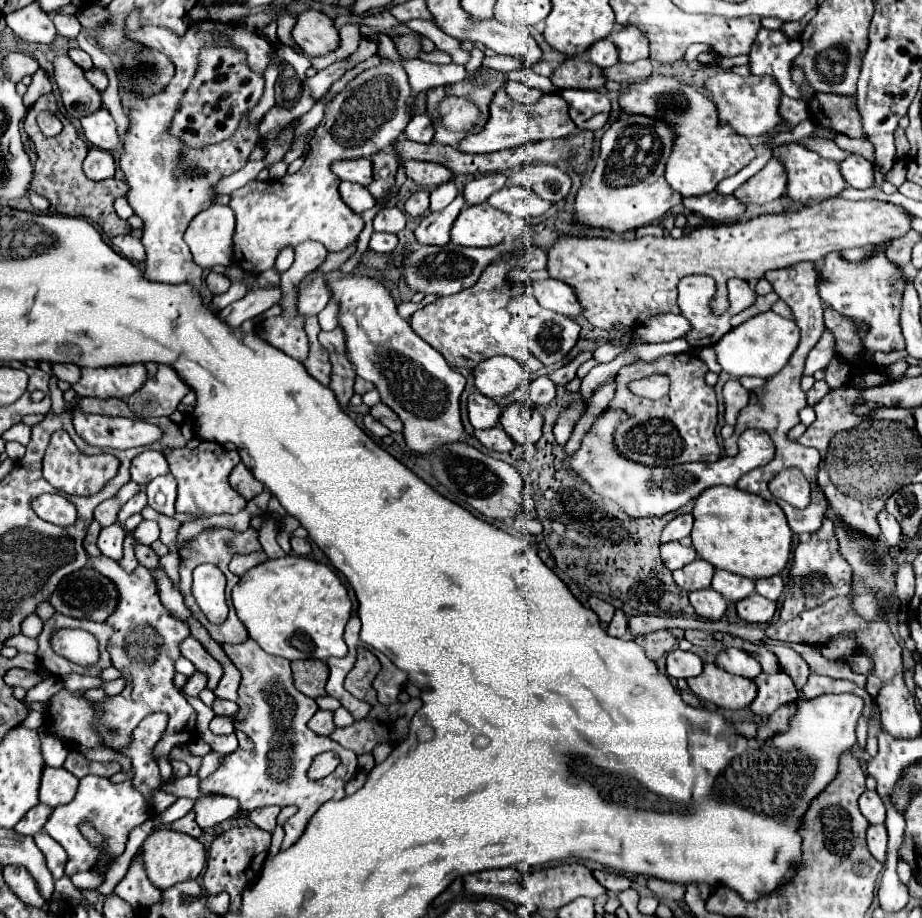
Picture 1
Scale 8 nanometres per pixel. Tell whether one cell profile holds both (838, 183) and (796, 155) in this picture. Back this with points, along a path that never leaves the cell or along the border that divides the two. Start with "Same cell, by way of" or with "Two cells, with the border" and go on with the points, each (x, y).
Same cell, by way of (834, 176)

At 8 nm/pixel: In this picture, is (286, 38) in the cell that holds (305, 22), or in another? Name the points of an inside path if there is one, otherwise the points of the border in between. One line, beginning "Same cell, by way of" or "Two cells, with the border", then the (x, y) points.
Two cells, with the border (295, 17), (295, 24), (293, 24), (293, 29), (291, 32), (292, 39), (304, 50), (304, 53), (307, 53), (312, 57)

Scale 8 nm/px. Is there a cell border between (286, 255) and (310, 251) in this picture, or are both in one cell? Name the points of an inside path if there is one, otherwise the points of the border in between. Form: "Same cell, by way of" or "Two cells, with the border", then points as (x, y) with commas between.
Two cells, with the border (281, 274), (284, 271), (287, 271), (292, 266), (295, 257), (295, 246)

